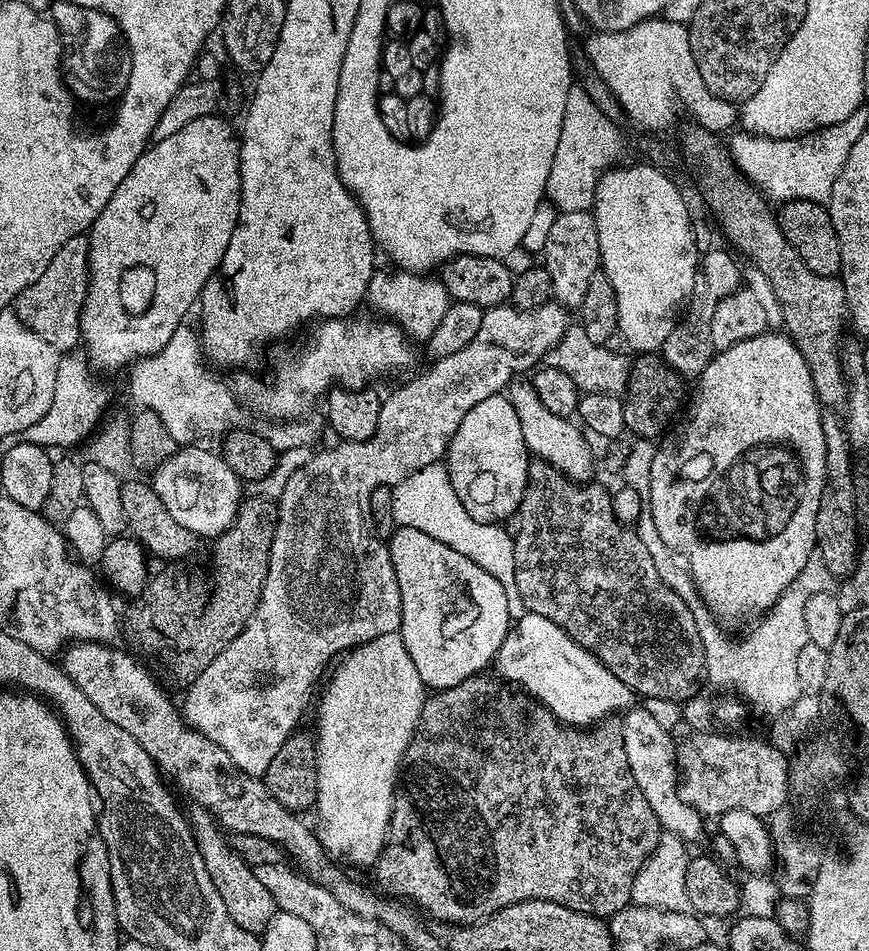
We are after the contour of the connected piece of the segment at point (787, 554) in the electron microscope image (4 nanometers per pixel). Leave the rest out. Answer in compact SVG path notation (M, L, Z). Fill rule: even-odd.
M769 330L754 338L746 338L729 348L719 349L706 366L706 370L702 370L695 384L696 393L693 396L691 393L690 403L682 419L656 444L656 453L650 466L648 508L652 512L654 526L658 526L662 542L666 542L669 552L679 558L688 569L692 581L696 583L696 591L700 593L707 608L724 622L736 620L739 616L756 618L772 608L774 602L778 602L786 586L790 586L790 582L798 578L802 566L806 566L806 562L816 552L814 518L818 518L818 498L822 498L822 486L826 478L826 438L822 438L820 417L822 405L816 399L814 382L810 378L806 358L802 358L802 354L787 335L776 330Z

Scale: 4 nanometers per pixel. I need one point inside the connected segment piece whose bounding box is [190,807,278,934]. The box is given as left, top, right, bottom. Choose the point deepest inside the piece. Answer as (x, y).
(247, 901)

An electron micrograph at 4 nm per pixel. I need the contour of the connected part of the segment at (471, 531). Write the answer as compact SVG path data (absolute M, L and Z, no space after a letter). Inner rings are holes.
M447 463L422 466L422 470L410 474L401 484L392 488L392 497L394 498L394 522L397 526L422 530L423 533L438 539L439 542L444 542L451 549L458 550L463 557L470 558L471 562L477 563L491 577L498 580L502 590L506 590L506 610L509 621L515 622L523 618L526 609L522 602L522 594L518 594L518 586L514 582L514 546L516 542L513 533L507 532L500 524L483 524L470 518L466 506L462 506L458 494L454 494L454 482L450 482Z

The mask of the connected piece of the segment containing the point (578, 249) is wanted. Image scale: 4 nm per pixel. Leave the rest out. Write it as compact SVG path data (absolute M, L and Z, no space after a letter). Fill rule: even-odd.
M591 211L562 212L548 228L544 236L544 260L542 267L550 274L555 303L569 310L578 310L582 298L586 298L590 278L601 271L598 226L594 226Z

